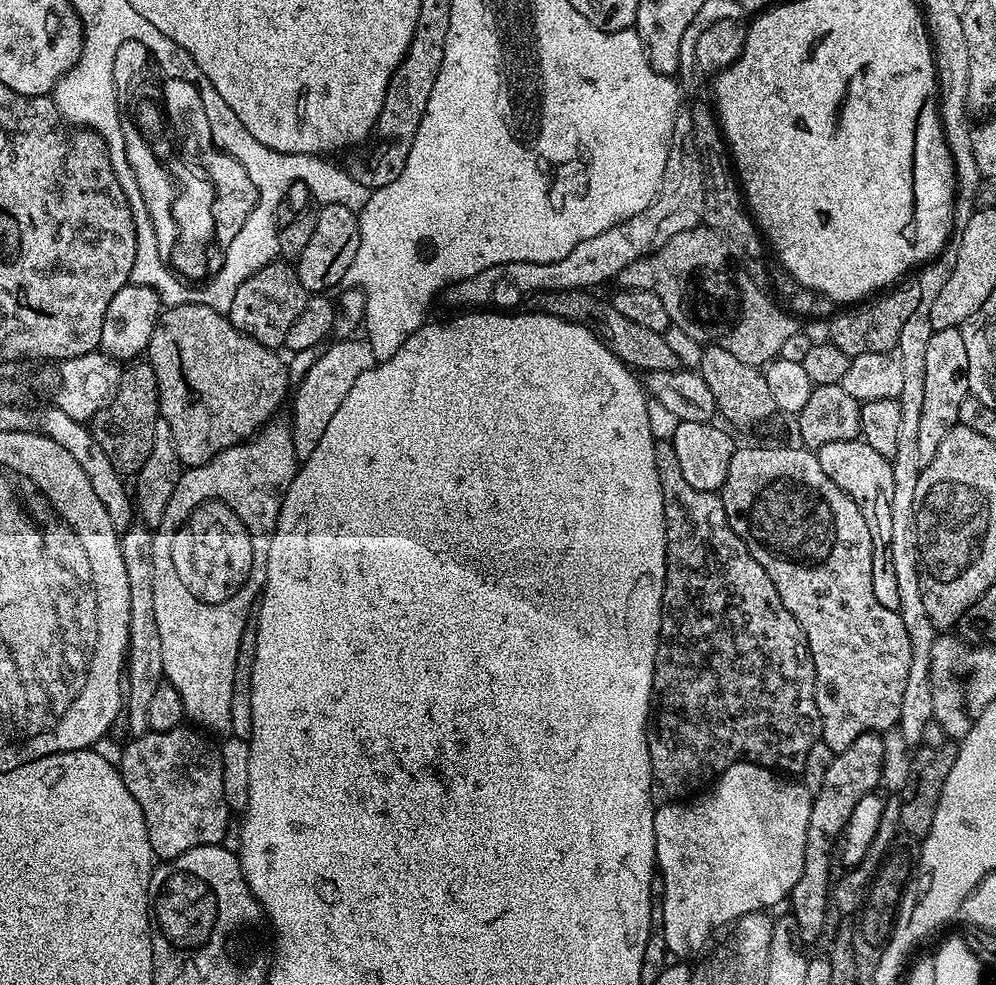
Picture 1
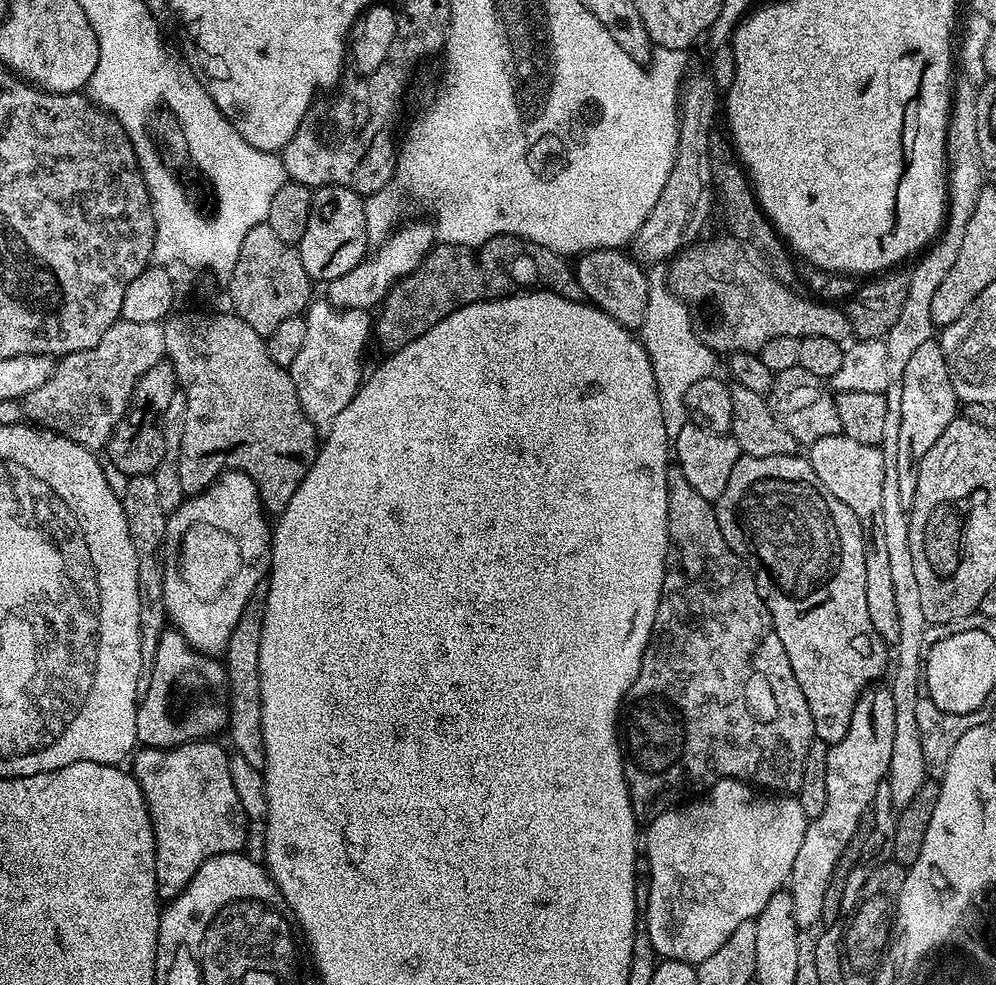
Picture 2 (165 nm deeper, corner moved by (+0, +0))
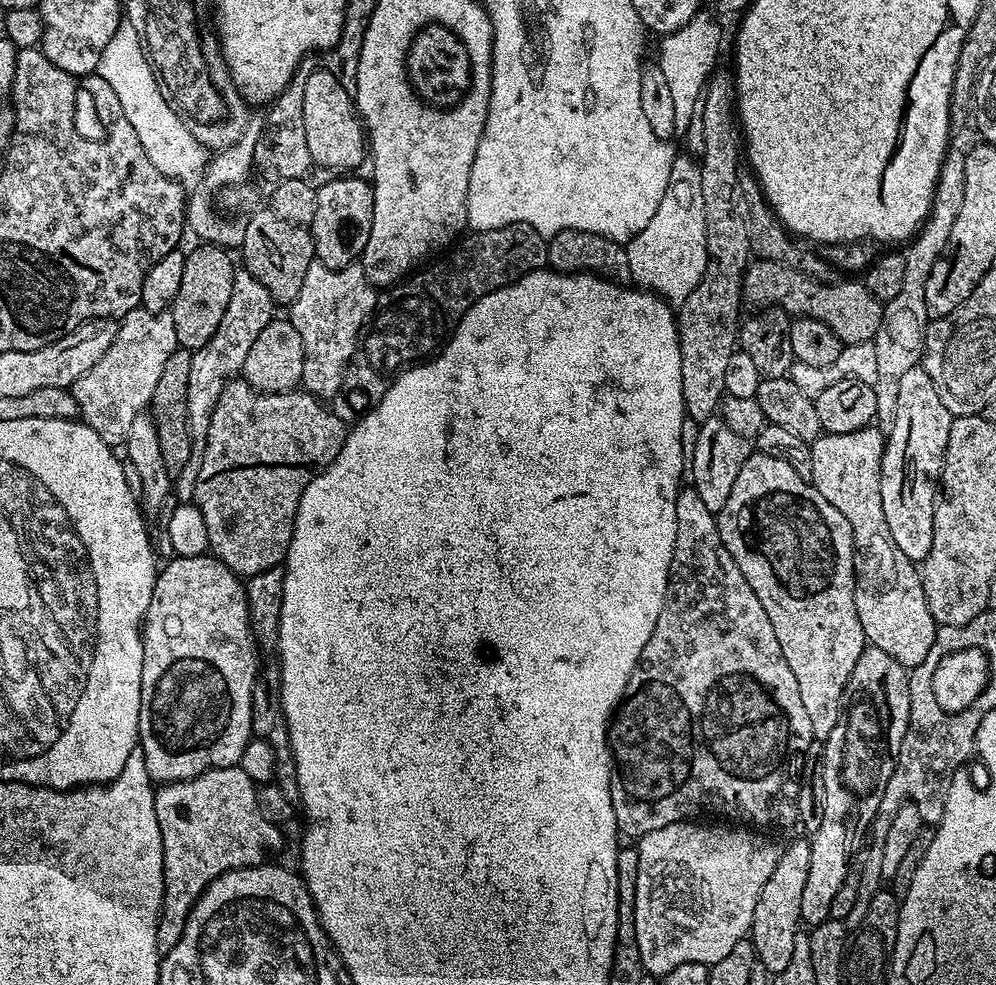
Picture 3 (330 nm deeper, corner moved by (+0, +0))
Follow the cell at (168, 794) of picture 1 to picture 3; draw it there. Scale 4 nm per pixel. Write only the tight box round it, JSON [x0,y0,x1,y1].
[154,767,281,953]

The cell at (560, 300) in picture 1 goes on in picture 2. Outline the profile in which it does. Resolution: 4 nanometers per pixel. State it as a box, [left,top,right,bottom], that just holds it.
[374,236,582,348]

